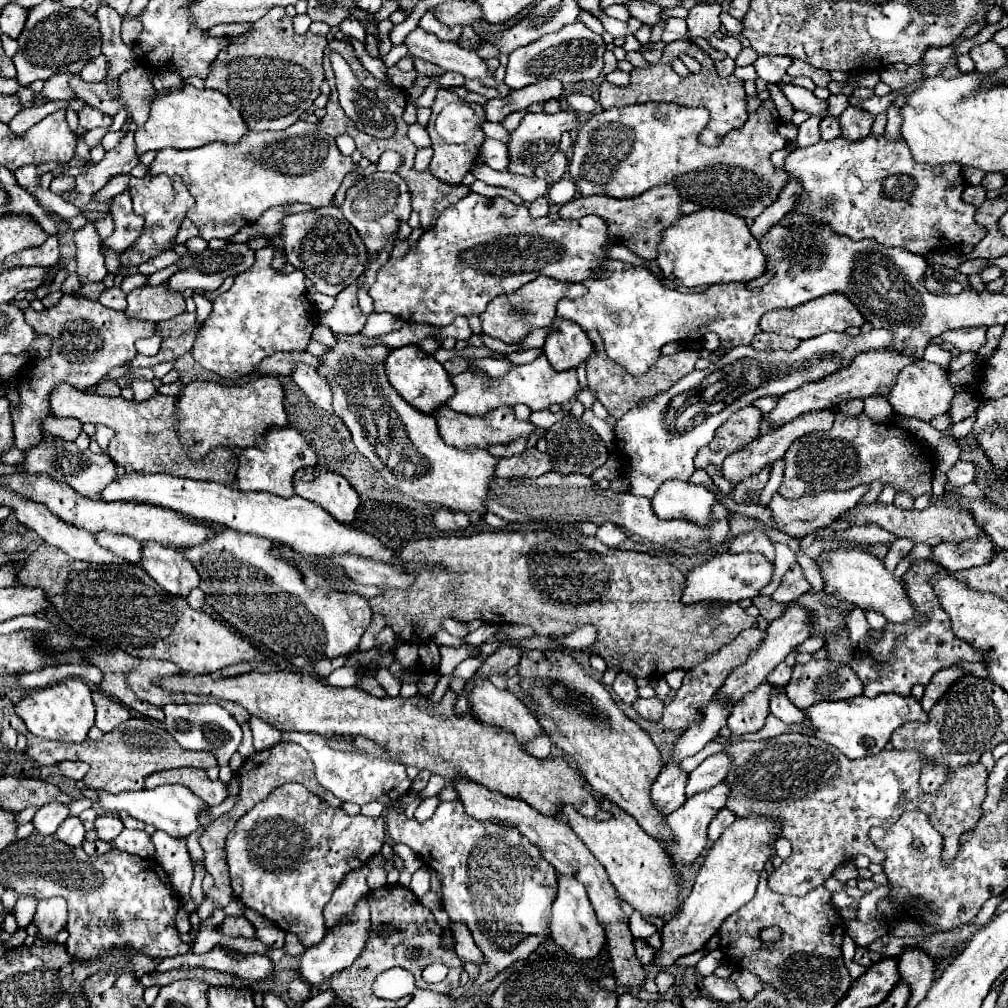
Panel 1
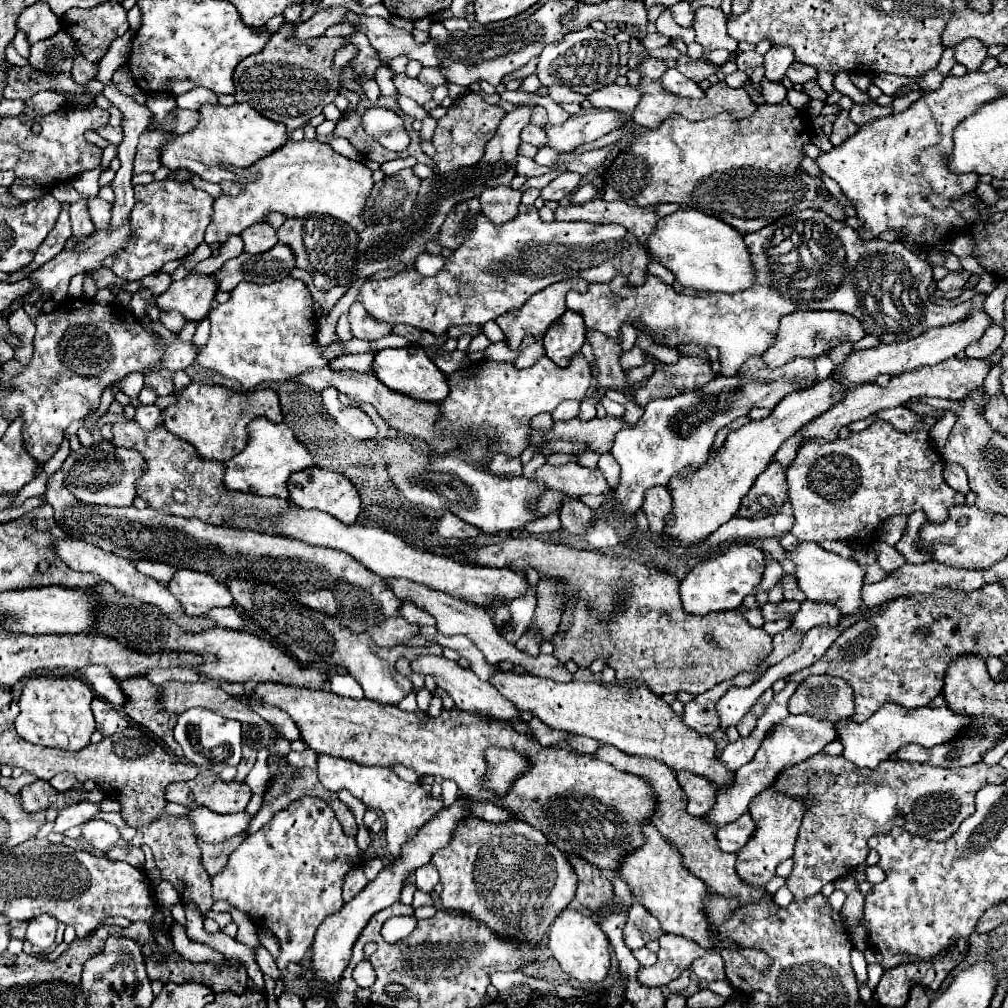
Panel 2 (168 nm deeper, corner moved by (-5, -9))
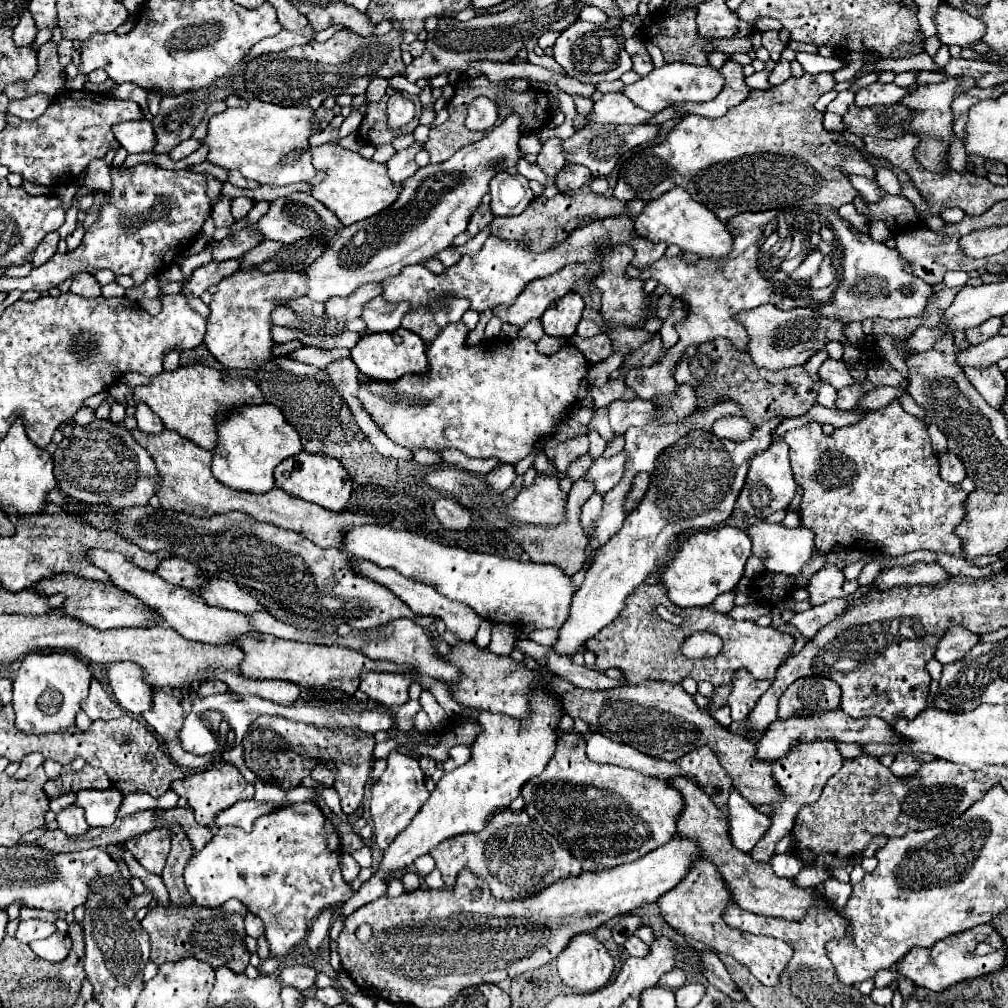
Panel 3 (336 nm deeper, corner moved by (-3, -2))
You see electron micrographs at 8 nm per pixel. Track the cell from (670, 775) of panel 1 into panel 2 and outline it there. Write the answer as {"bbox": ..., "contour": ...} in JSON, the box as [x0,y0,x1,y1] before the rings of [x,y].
{"bbox":[677,771,715,817],"contour":[[[677,771],[677,781],[683,789],[689,815],[701,817],[713,807],[715,787],[711,785],[709,779],[695,775],[695,773],[689,773],[689,771]]]}

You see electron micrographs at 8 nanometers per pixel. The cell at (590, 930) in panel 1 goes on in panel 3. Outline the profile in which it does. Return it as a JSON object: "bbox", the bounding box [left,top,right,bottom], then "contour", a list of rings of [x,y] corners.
{"bbox":[557,934,615,994],"contour":[[[579,934],[557,958],[561,982],[579,994],[603,988],[615,970],[615,962],[593,934]]]}

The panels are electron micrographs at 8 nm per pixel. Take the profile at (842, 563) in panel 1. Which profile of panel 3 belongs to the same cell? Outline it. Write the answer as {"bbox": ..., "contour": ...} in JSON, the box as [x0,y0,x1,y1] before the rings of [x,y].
{"bbox":[745,522,815,576],"contour":[[[755,522],[753,526],[747,526],[745,532],[749,534],[751,542],[753,542],[753,556],[761,558],[765,568],[769,572],[783,572],[783,574],[789,574],[789,576],[797,576],[801,572],[801,566],[813,556],[815,552],[815,544],[813,544],[813,532],[803,528],[803,526],[797,526],[797,528],[787,528],[783,524],[769,524],[769,522]]]}

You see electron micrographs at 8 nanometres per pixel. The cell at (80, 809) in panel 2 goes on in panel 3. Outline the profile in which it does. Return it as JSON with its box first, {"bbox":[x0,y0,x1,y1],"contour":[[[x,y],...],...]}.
{"bbox":[75,788,123,827],"contour":[[[115,788],[79,790],[75,804],[85,810],[90,827],[107,827],[115,822],[115,814],[123,802],[123,794]]]}

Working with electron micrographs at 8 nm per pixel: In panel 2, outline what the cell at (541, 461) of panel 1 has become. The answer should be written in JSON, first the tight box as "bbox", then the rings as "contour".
{"bbox":[531,463,609,497],"contour":[[[545,463],[533,473],[531,479],[545,483],[545,489],[563,491],[569,497],[581,497],[583,493],[597,495],[597,493],[609,491],[607,481],[599,469],[585,469],[585,467],[579,467],[577,463],[567,463],[559,467]]]}

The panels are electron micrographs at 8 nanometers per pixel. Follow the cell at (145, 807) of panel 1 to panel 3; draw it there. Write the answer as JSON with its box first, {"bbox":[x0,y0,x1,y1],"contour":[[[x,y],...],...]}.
{"bbox":[215,800,291,830],"contour":[[[241,800],[237,804],[233,804],[231,808],[223,810],[215,822],[217,826],[227,826],[227,824],[233,824],[233,826],[239,826],[243,830],[251,830],[253,822],[259,818],[259,816],[265,816],[277,808],[283,808],[283,806],[291,806],[289,802],[285,804],[273,804],[273,802],[255,802],[255,800]]]}

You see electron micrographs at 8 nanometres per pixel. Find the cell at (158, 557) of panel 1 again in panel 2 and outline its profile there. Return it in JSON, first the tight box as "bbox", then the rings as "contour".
{"bbox":[167,571,233,617],"contour":[[[181,571],[167,583],[167,589],[181,603],[185,615],[197,617],[211,607],[229,607],[233,603],[231,593],[223,583],[215,581],[211,575],[201,575],[199,571]]]}

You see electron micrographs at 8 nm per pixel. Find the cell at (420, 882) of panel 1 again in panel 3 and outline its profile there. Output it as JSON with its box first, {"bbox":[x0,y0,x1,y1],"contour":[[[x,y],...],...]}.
{"bbox":[415,856,435,876],"contour":[[[419,856],[415,860],[415,868],[417,868],[419,876],[427,876],[435,868],[435,860],[431,856]]]}

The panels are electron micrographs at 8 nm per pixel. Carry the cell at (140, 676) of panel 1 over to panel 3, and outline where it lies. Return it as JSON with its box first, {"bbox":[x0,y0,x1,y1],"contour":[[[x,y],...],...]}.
{"bbox":[243,716,375,814],"contour":[[[261,716],[247,730],[247,736],[243,738],[243,746],[245,746],[245,764],[257,774],[259,780],[289,790],[301,786],[303,778],[307,778],[317,764],[333,762],[337,768],[333,786],[341,796],[341,810],[345,814],[353,814],[363,802],[363,788],[369,780],[373,748],[375,748],[375,738],[371,736],[313,728],[307,724],[291,722],[287,718]]]}

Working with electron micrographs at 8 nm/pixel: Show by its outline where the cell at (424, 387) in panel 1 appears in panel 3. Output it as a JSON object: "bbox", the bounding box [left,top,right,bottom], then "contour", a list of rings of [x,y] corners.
{"bbox":[351,328,427,380],"contour":[[[397,328],[395,332],[379,332],[379,334],[363,334],[361,340],[351,348],[351,360],[357,364],[359,372],[373,380],[397,380],[405,374],[425,374],[427,372],[427,356],[425,342],[405,328]]]}

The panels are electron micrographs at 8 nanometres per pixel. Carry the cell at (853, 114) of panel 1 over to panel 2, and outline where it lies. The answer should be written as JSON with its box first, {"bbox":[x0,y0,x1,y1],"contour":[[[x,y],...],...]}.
{"bbox":[849,103,891,127],"contour":[[[877,103],[871,105],[853,105],[853,109],[849,111],[849,117],[853,119],[853,123],[857,123],[859,127],[865,123],[871,123],[873,119],[885,117],[891,113],[891,107],[879,107]]]}

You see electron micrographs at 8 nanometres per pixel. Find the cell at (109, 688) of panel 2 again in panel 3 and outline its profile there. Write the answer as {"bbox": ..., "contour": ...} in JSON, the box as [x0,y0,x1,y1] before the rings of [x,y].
{"bbox":[107,662,155,716],"contour":[[[113,662],[107,666],[107,678],[113,696],[129,714],[141,716],[151,710],[151,696],[155,688],[145,682],[143,668],[133,662]]]}

